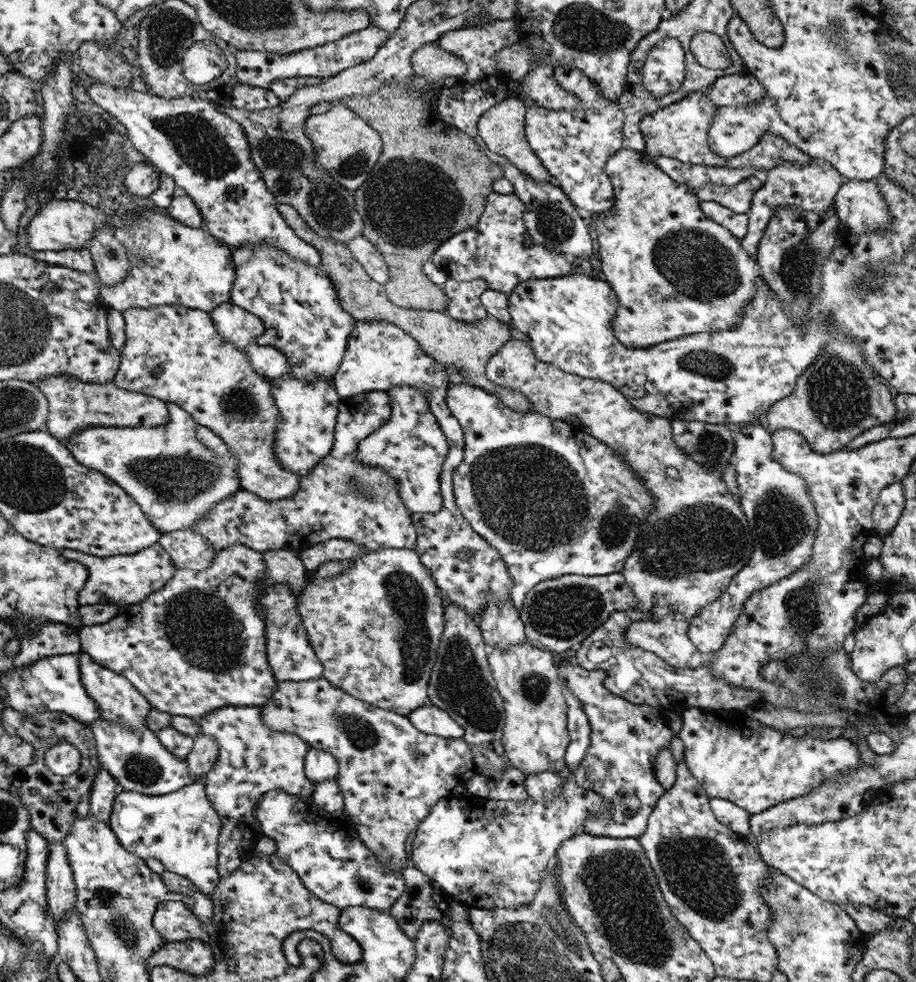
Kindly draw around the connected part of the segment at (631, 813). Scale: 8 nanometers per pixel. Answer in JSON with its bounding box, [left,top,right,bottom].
[558,664,672,839]

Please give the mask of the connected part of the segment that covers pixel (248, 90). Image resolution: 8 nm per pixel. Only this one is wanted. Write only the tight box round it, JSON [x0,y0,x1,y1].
[228,84,282,111]

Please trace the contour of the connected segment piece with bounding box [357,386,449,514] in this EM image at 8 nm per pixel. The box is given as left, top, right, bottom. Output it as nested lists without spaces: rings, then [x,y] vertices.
[[[395,386],[388,390],[388,394],[392,402],[391,418],[359,444],[357,459],[394,476],[401,500],[409,511],[436,514],[444,504],[440,475],[449,453],[447,438],[429,408],[426,392],[409,386]]]

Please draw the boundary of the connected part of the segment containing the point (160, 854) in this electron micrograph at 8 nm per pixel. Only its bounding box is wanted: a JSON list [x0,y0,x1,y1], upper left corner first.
[108,782,222,896]

